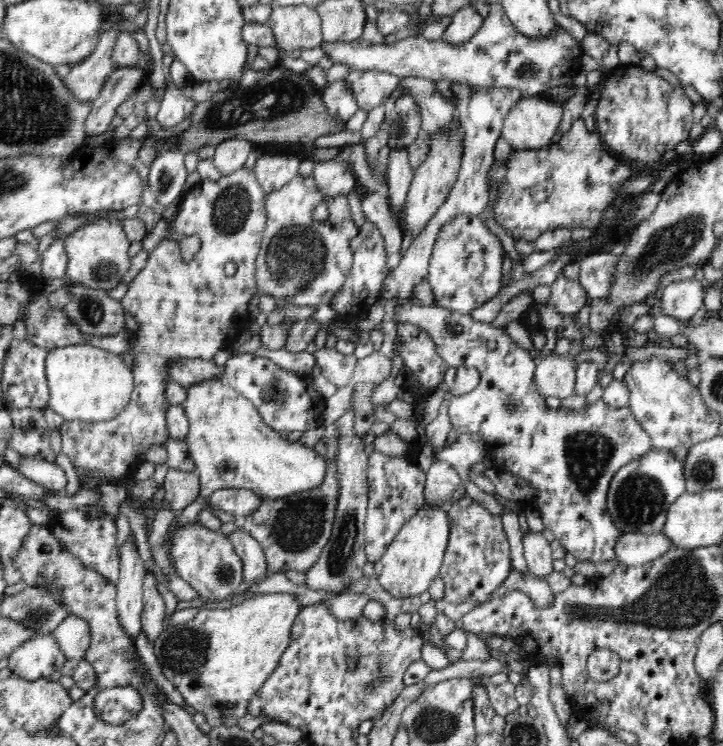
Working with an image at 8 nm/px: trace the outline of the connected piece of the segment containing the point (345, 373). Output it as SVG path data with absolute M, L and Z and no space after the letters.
M325 346L313 352L315 362L322 369L321 373L336 385L336 388L349 384L357 358L353 354L342 354L336 347Z

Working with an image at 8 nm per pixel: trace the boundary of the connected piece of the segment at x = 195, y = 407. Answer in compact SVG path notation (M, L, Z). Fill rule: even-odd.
M206 380L186 387L186 400L182 402L184 413L188 417L189 428L185 441L189 446L189 455L194 460L196 474L199 475L200 494L186 506L177 521L173 521L164 536L163 546L168 546L176 530L193 524L202 510L206 510L207 499L218 489L246 489L260 497L286 498L300 494L304 490L313 490L324 484L326 459L318 455L313 448L303 445L300 440L288 441L286 436L264 423L257 408L236 389L224 380Z

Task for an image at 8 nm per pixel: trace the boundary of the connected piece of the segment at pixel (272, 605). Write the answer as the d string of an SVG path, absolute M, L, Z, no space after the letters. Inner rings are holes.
M256 594L249 600L234 604L230 608L199 609L194 619L178 626L164 628L154 640L154 653L162 665L162 673L178 689L186 704L206 717L210 728L231 727L247 713L250 699L264 684L264 680L276 671L283 653L292 640L292 624L300 614L298 598L284 594Z

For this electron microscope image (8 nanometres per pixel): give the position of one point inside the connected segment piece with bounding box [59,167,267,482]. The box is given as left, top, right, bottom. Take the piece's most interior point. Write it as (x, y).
(193, 309)

